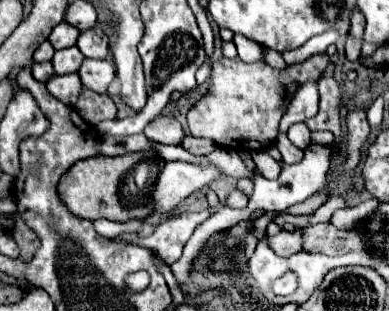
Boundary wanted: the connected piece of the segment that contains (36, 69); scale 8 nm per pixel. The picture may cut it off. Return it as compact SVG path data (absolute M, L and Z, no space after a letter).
M44 62L44 64L32 64L32 76L38 80L38 82L48 82L48 78L54 74L52 70L52 64L50 62Z

